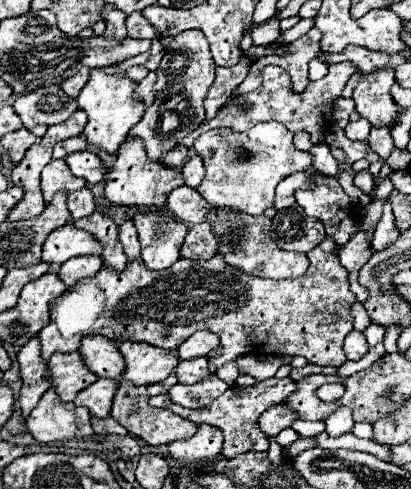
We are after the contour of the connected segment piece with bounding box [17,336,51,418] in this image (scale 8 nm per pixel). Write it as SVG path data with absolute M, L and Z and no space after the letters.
M33 336L33 340L29 340L29 344L21 348L17 360L21 364L21 378L23 378L19 404L23 418L27 418L29 412L37 406L39 398L51 388L49 368L47 362L41 358L41 344L37 336Z

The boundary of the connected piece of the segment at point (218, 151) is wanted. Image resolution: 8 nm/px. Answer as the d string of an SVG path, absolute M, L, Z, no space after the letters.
M261 122L261 124L253 126L249 132L241 132L241 134L229 132L227 128L209 130L195 140L193 148L203 158L203 164L207 170L205 178L197 186L197 192L213 206L221 206L221 208L229 208L229 210L241 210L247 214L263 214L265 208L273 206L277 184L283 178L287 178L295 172L303 172L305 168L311 166L311 154L297 150L293 146L293 134L279 122Z

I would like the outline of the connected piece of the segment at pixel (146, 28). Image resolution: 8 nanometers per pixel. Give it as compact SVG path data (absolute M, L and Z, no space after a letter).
M133 12L127 18L127 30L131 38L157 38L157 30L145 20L141 12Z

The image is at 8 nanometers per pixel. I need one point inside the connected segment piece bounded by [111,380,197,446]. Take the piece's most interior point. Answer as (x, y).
(130, 406)

